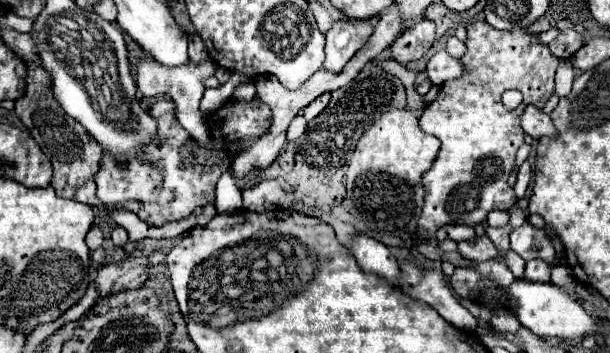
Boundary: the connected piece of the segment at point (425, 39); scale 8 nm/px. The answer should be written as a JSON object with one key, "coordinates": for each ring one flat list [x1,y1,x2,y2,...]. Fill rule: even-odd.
{"coordinates":[[428,19,416,23,410,31,404,31,392,45,390,55,394,61,406,65,422,59,436,41,436,25]]}

